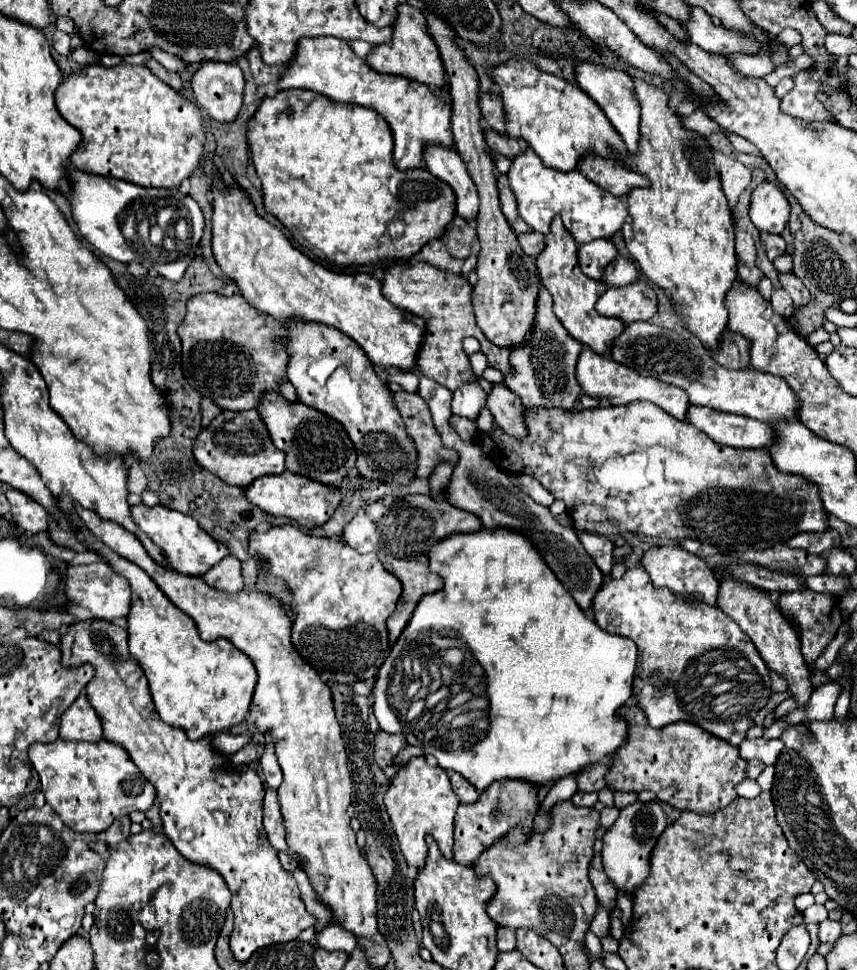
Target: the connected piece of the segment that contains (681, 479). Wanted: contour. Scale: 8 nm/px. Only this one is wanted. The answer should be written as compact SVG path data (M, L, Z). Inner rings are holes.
M634 401L630 405L620 405L620 407L598 407L598 409L584 409L580 413L570 413L562 409L530 409L524 413L526 425L528 425L528 437L518 441L510 435L506 435L498 425L494 425L492 433L486 433L482 437L476 437L476 443L482 447L486 455L490 455L500 469L506 473L526 473L534 479L538 479L556 499L562 499L566 503L568 515L574 521L574 529L584 529L584 531L594 531L600 535L610 535L610 533L642 533L646 537L664 537L664 539L698 539L700 543L710 543L726 551L748 551L748 549L768 549L778 543L786 543L798 533L822 533L828 529L828 513L822 507L820 501L820 491L816 485L808 483L800 475L790 475L782 473L776 469L770 451L768 449L732 449L726 445L716 445L710 437L704 437L696 427L692 427L686 421L676 421L674 417L668 417L662 409L656 409L656 405L648 401Z

